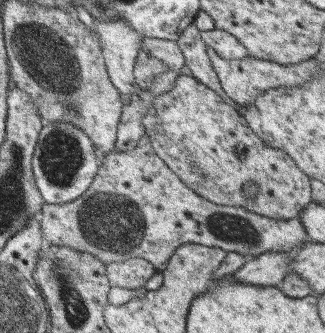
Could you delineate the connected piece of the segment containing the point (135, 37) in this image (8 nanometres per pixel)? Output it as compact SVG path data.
M93 18L93 30L100 39L100 47L104 55L104 63L107 67L108 77L113 87L120 90L123 96L128 96L127 102L134 99L141 90L135 84L135 60L139 56L143 36L133 30L123 18L99 19Z

